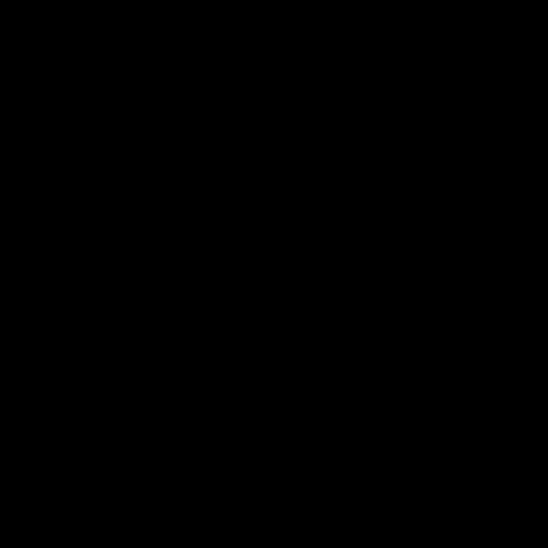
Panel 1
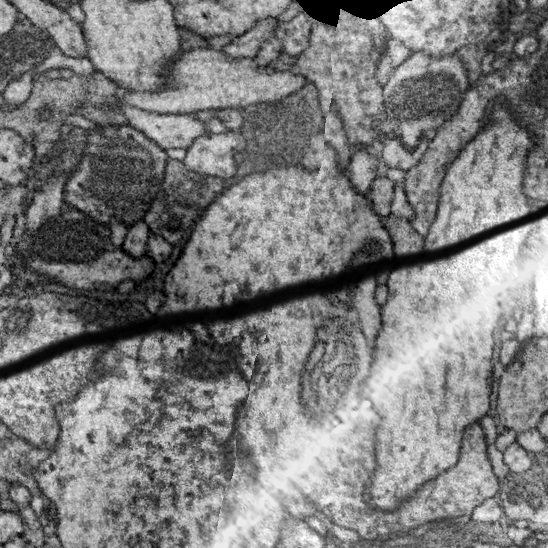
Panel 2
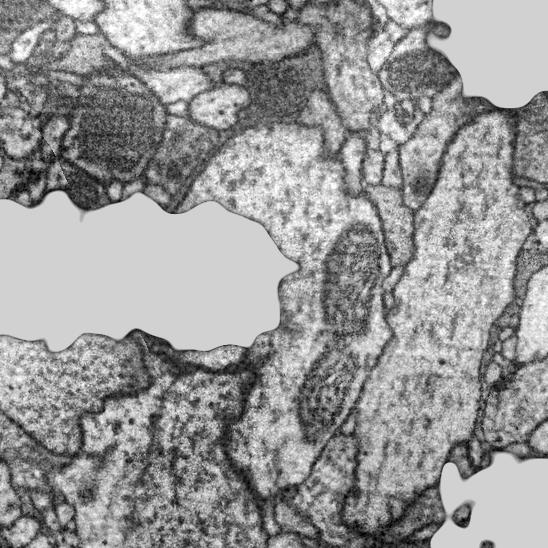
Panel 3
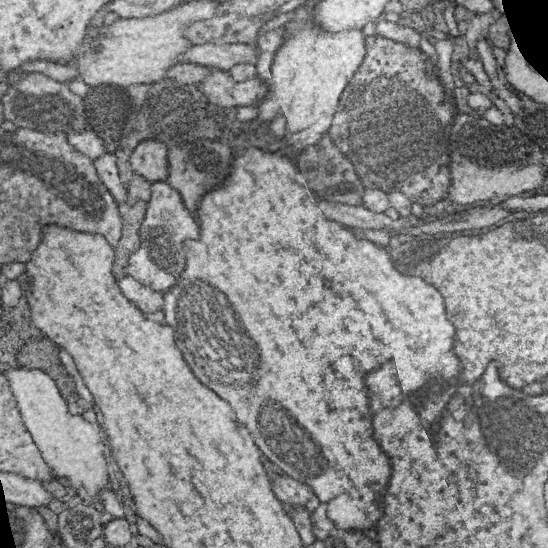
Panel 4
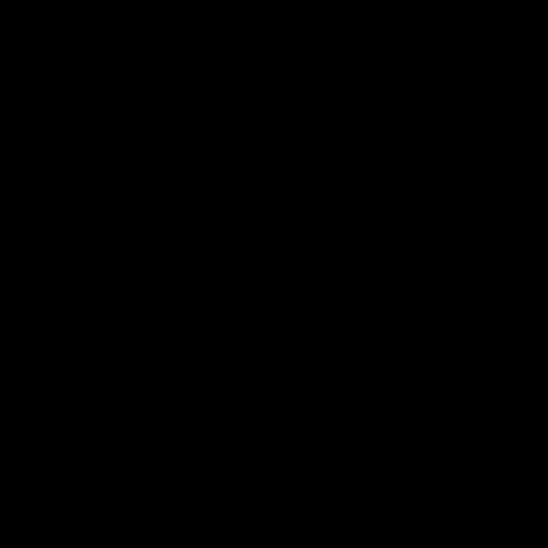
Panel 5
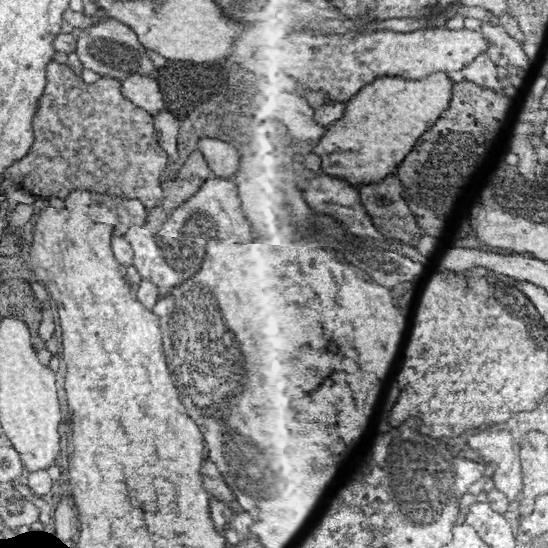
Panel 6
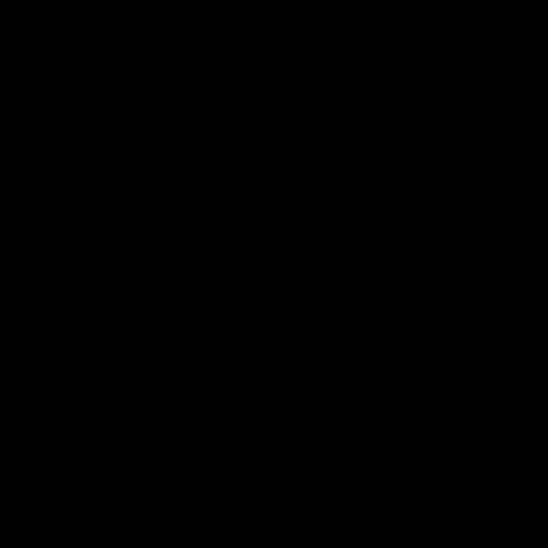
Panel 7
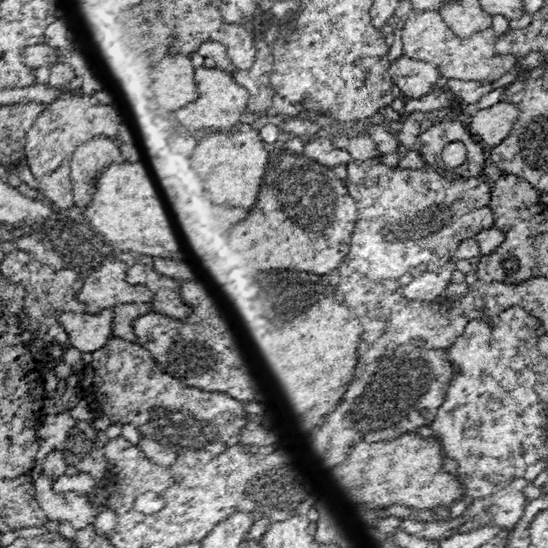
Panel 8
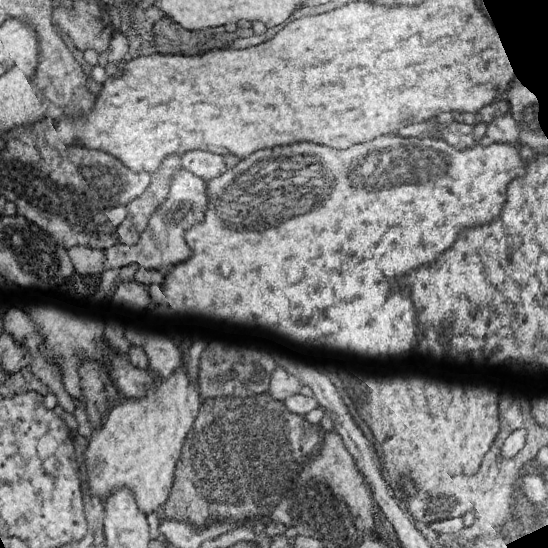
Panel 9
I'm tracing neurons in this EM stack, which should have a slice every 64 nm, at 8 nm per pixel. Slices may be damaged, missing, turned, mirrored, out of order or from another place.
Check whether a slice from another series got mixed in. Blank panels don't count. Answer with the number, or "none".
8

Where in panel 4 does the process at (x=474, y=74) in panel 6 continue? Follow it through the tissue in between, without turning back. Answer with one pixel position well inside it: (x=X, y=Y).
(x=410, y=38)

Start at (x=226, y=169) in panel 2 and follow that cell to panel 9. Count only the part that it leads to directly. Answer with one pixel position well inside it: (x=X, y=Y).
(x=165, y=357)

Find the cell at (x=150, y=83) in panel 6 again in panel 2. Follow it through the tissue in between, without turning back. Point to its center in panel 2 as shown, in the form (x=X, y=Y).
(x=395, y=155)

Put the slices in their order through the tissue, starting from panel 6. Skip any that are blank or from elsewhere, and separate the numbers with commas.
6, 4, 9, 3, 2

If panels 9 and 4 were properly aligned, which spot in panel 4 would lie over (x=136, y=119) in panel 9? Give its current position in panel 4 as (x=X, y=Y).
(x=67, y=271)

